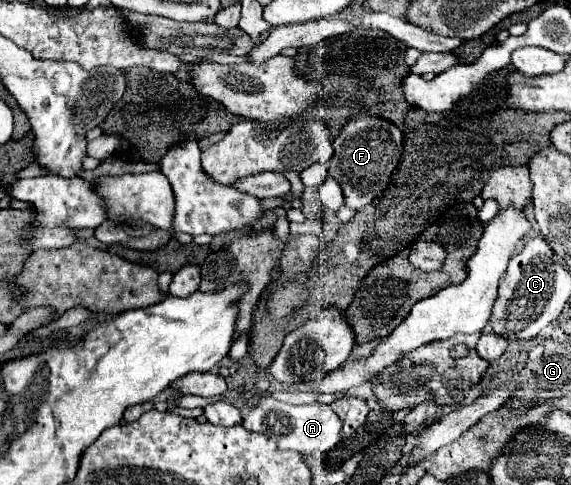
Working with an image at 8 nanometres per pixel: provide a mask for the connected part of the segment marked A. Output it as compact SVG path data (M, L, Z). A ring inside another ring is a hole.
M261 396L261 402L245 412L243 426L247 430L267 434L283 450L295 450L309 456L313 452L333 450L335 444L341 440L343 422L337 418L337 414L329 406L321 402L313 402L307 406L291 406L291 404L275 400L273 396Z

